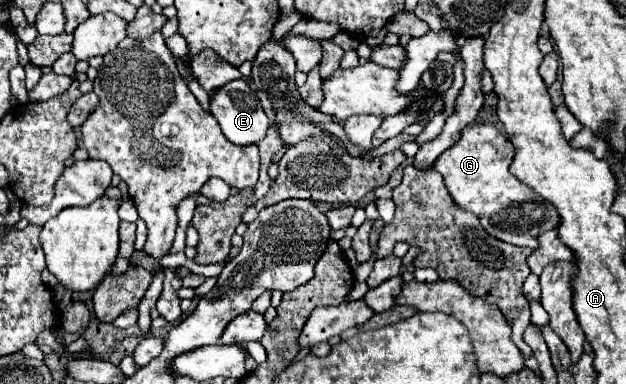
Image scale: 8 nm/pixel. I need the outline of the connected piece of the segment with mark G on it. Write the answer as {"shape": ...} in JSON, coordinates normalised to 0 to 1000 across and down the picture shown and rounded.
{"shape":[[[746,326],[733,372],[708,393],[695,419],[695,445],[708,456],[711,487],[727,534],[740,549],[752,549],[768,570],[768,591],[791,622],[819,638],[858,643],[858,612],[874,596],[887,596],[893,560],[887,539],[877,539],[871,518],[861,518],[839,477],[832,477],[816,445],[819,378],[788,326]]]}

